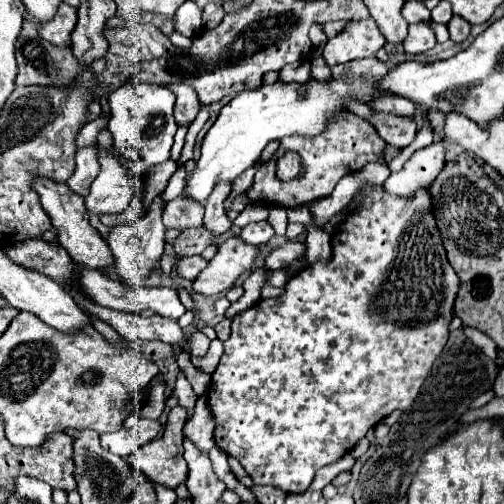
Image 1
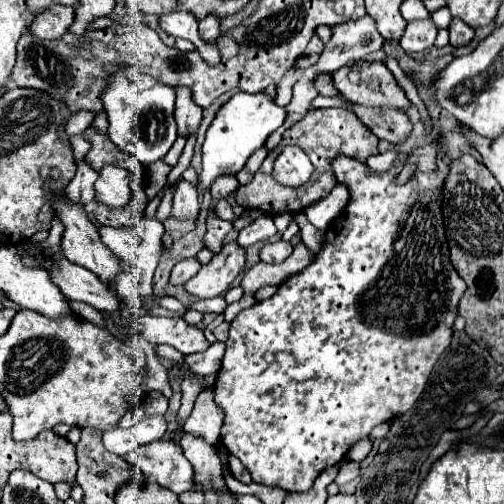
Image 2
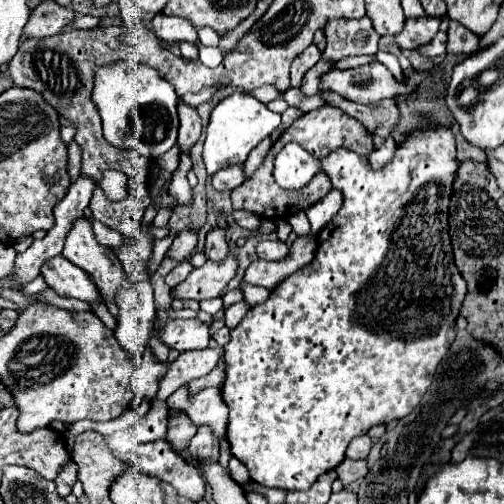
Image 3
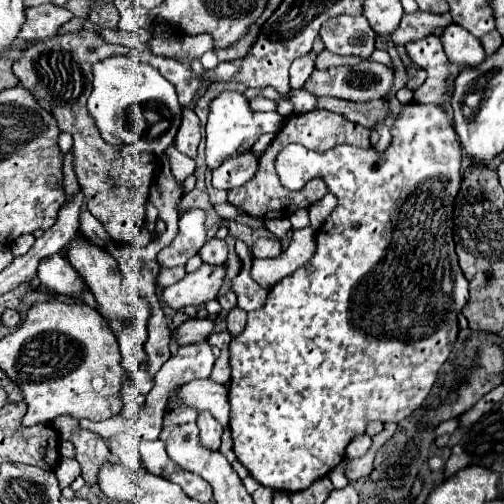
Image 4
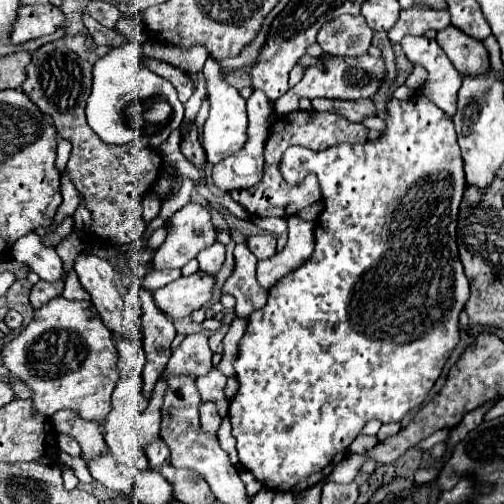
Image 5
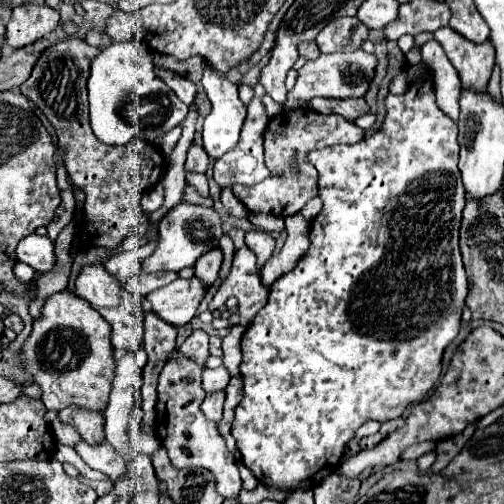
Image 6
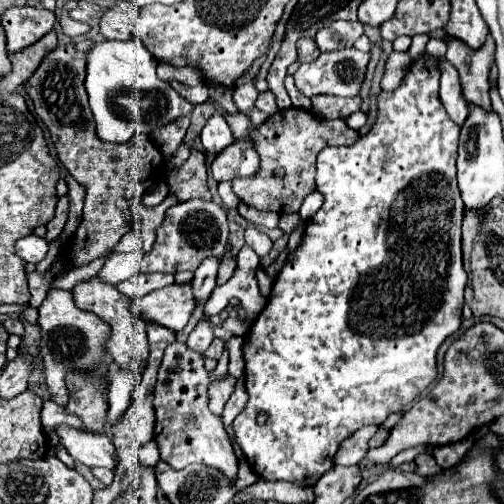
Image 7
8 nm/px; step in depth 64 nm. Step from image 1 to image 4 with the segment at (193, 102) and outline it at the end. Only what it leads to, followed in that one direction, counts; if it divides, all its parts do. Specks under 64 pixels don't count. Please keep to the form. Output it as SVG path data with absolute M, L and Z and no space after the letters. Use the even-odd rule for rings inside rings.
M184 110L184 116L182 116L182 126L176 134L176 148L190 156L190 158L196 158L196 152L198 152L198 144L200 144L200 120L198 116L192 112L192 110Z

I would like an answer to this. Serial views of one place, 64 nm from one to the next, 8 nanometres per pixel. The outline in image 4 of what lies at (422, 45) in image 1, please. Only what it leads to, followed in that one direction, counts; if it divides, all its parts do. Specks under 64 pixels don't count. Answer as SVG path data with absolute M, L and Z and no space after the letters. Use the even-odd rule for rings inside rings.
M416 10L412 14L404 14L400 20L400 26L396 32L392 32L394 44L408 44L408 40L422 40L430 36L434 28L446 28L452 20L450 14L434 14L434 12L422 12Z

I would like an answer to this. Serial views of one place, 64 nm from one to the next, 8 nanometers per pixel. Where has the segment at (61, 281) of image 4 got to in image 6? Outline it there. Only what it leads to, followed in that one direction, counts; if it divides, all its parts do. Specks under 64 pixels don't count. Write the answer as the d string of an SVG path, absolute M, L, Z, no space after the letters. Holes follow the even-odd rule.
M30 234L24 240L18 242L16 256L20 262L30 264L36 272L48 272L54 268L54 244L50 242L48 236L38 236Z

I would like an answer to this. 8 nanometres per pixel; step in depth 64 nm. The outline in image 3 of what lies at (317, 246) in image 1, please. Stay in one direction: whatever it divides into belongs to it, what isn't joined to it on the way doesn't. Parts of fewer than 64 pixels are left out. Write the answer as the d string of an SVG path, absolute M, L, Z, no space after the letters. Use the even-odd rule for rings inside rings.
M296 212L296 214L292 214L292 216L288 218L288 222L290 222L290 226L292 226L292 230L294 230L296 234L300 234L300 236L304 236L304 232L310 234L310 222L308 222L308 218L306 218L306 212Z

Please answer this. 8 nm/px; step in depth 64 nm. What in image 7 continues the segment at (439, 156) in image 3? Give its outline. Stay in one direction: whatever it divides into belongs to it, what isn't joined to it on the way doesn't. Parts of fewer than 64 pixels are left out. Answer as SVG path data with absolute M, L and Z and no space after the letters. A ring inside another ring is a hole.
M422 54L414 64L410 64L402 84L396 90L392 92L382 90L378 94L378 116L366 136L362 136L352 146L324 148L324 152L320 152L318 156L316 186L318 192L324 196L324 204L310 220L306 220L304 236L298 248L288 254L282 270L274 278L268 306L260 312L260 316L252 324L242 346L246 360L244 378L250 400L248 406L234 418L232 426L236 430L238 444L242 446L242 452L248 458L248 464L264 480L284 480L298 486L314 486L316 480L320 480L320 476L334 466L332 458L344 438L352 436L362 426L368 424L380 426L392 412L402 412L428 388L428 384L436 378L438 346L446 340L446 336L454 334L460 328L464 286L466 286L466 270L462 264L462 250L460 250L464 204L460 200L460 190L456 188L456 156L458 156L460 126L452 122L450 116L446 114L440 102L438 82L440 82L438 60L428 54ZM260 410L268 414L268 422L264 426L256 422Z

